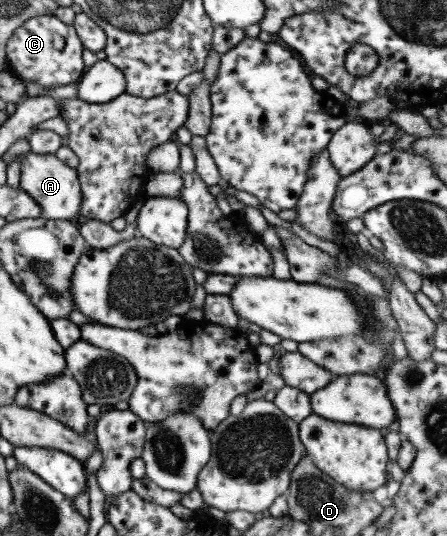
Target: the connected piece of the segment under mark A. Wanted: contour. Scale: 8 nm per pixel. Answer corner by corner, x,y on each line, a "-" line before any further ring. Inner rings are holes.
27,152
19,158
20,178
18,188
23,189
38,205
40,216
46,220
68,220
78,224
81,206
81,187
76,169
65,166
54,154
33,154

